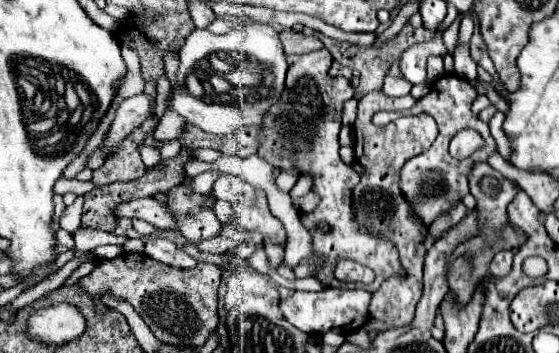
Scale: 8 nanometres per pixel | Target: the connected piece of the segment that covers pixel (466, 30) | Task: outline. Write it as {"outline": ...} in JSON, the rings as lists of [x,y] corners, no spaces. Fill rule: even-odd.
{"outline":[[[463,17],[461,19],[461,29],[459,29],[459,43],[467,45],[471,35],[473,35],[473,21],[471,21],[471,17]]]}

